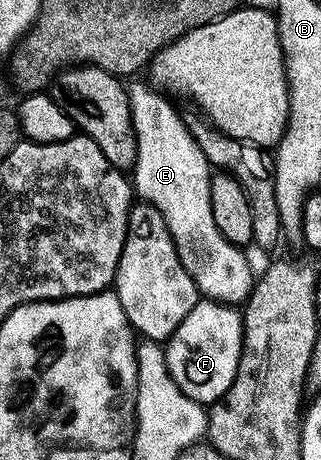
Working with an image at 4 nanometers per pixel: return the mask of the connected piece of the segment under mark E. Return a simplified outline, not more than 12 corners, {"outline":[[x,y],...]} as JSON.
{"outline":[[130,81],[134,193],[200,295],[244,303],[255,272],[214,223],[213,170],[180,111]]}

